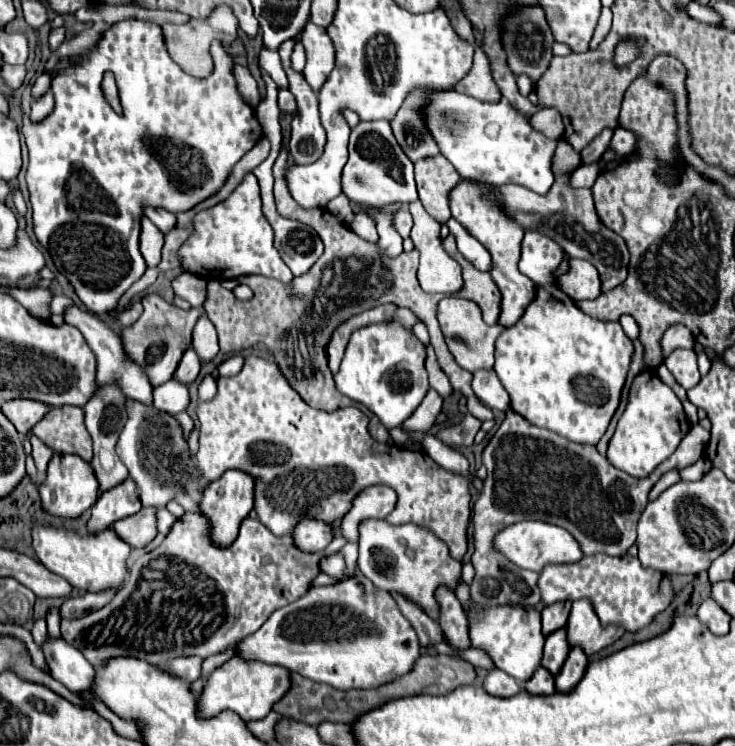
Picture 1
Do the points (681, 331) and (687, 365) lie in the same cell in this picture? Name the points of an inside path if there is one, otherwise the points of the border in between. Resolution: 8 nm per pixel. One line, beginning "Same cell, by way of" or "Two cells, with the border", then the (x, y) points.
Two cells, with the border (665, 358), (673, 350), (676, 350), (677, 348), (694, 349)

